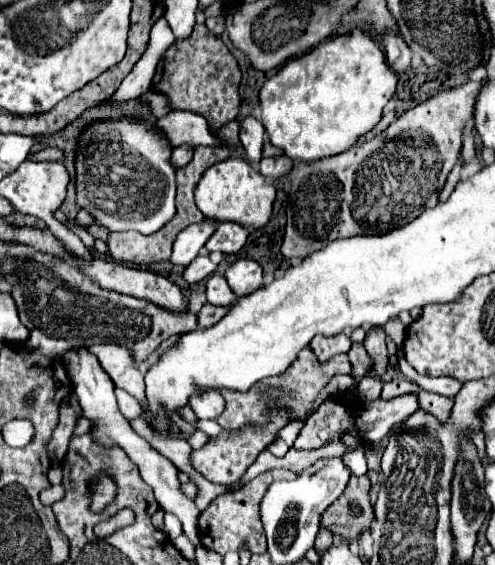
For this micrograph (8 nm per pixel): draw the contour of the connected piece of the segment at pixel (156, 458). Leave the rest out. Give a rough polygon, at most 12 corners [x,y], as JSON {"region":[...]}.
{"region":[[85,349],[63,355],[91,439],[121,447],[163,511],[201,547],[199,509],[177,467],[119,413],[115,385]]}

